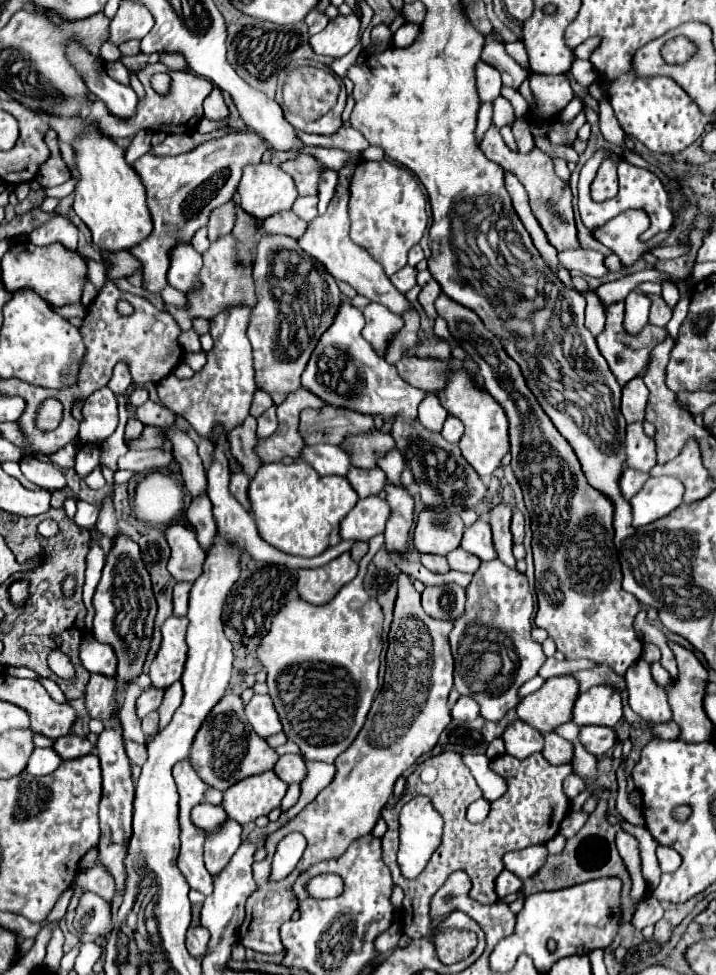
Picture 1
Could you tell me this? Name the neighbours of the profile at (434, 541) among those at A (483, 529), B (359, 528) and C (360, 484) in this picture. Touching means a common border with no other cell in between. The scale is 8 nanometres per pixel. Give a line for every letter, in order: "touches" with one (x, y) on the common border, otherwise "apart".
A: touches (462, 535)
B: apart
C: apart

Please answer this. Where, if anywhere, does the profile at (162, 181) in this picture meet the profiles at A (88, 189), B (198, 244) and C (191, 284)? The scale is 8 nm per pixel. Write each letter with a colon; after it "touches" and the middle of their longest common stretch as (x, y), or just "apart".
A: touches (146, 206)
B: touches (196, 233)
C: touches (170, 258)

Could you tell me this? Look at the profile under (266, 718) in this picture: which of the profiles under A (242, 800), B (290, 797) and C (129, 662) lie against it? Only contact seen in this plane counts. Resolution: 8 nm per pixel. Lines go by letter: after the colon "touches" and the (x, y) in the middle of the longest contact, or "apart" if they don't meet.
A: apart
B: apart
C: apart

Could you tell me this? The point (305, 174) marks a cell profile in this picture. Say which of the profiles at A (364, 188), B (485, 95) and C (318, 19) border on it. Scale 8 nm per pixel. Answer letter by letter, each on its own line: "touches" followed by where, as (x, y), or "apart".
A: apart
B: apart
C: apart

